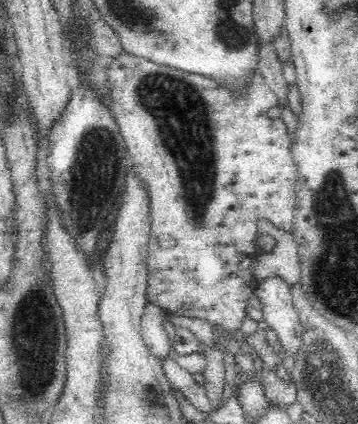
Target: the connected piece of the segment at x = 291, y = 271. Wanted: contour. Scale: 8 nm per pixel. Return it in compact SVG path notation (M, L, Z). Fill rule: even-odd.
M264 219L258 222L258 232L270 234L274 239L274 246L269 253L259 252L255 255L251 264L255 280L258 282L268 276L278 276L289 285L298 283L300 264L292 233L280 230Z

